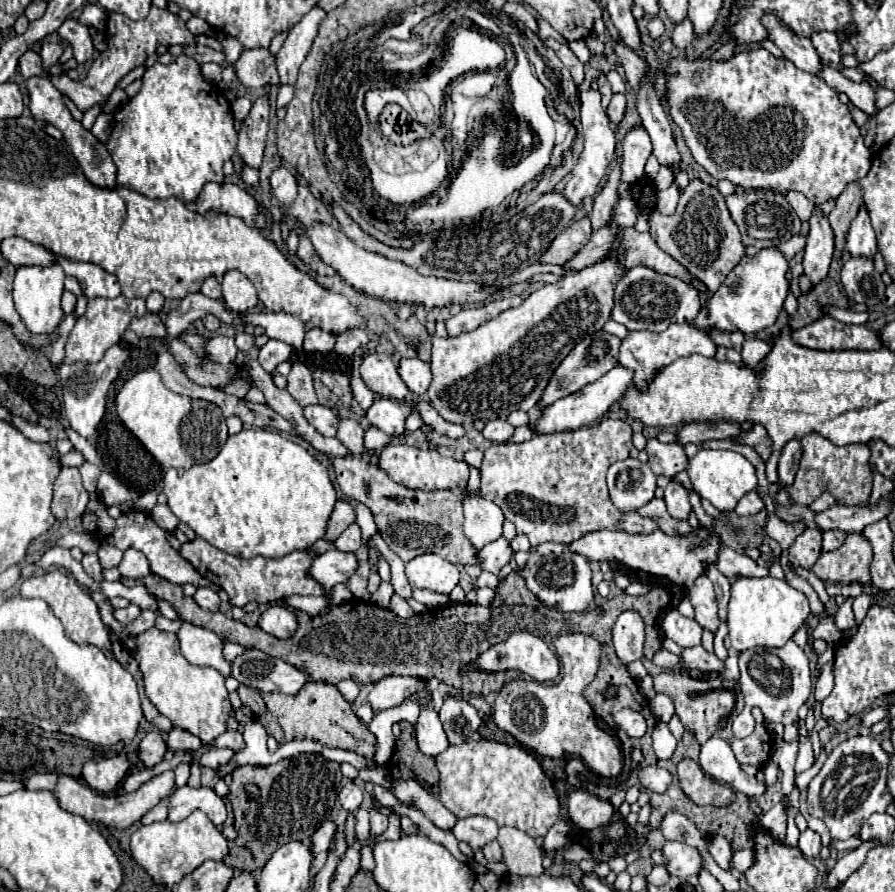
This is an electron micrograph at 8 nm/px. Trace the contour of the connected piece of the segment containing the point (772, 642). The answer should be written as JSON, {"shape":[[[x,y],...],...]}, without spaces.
{"shape":[[[736,578],[728,602],[728,638],[742,652],[754,646],[784,646],[810,614],[808,598],[778,578]]]}

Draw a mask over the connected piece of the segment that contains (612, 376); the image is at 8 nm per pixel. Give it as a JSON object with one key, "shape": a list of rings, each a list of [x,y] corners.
{"shape":[[[616,364],[600,380],[588,384],[580,392],[576,392],[572,396],[566,396],[564,400],[558,400],[550,408],[546,408],[542,412],[542,416],[538,418],[538,422],[534,424],[536,432],[540,432],[540,434],[552,434],[552,432],[564,432],[564,430],[576,430],[576,428],[588,426],[592,420],[598,420],[600,416],[604,416],[624,396],[624,392],[632,384],[632,376],[634,376],[634,372],[630,368],[624,368],[624,366]]]}

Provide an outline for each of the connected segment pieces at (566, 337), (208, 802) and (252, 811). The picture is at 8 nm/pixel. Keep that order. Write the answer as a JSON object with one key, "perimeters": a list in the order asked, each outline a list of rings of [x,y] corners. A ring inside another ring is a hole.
{"perimeters":[[[[602,260],[558,284],[534,290],[518,308],[510,308],[480,328],[456,338],[432,338],[432,382],[426,400],[452,424],[470,426],[474,420],[506,420],[510,412],[530,412],[544,392],[552,372],[586,336],[610,320],[612,284],[624,274],[612,260]]],[[[182,786],[176,788],[170,794],[168,802],[168,820],[170,822],[180,822],[190,816],[190,812],[202,810],[214,826],[222,826],[226,820],[226,804],[224,800],[210,788],[190,788]]],[[[300,754],[270,766],[240,766],[224,780],[230,788],[228,802],[232,804],[234,828],[238,832],[236,844],[252,852],[256,866],[264,866],[276,848],[292,840],[308,842],[316,828],[330,818],[334,800],[340,792],[342,772],[338,770],[338,762],[330,762],[320,754]],[[246,784],[254,784],[260,790],[258,800],[248,798],[244,790]]]]}

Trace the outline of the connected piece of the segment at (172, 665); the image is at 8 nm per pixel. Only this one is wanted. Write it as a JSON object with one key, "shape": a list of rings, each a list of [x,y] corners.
{"shape":[[[150,628],[136,636],[136,662],[144,674],[144,688],[150,702],[170,718],[172,726],[188,730],[198,736],[204,744],[214,744],[214,740],[226,732],[226,722],[232,712],[228,690],[224,686],[224,676],[214,668],[192,666],[180,652],[176,634]]]}

